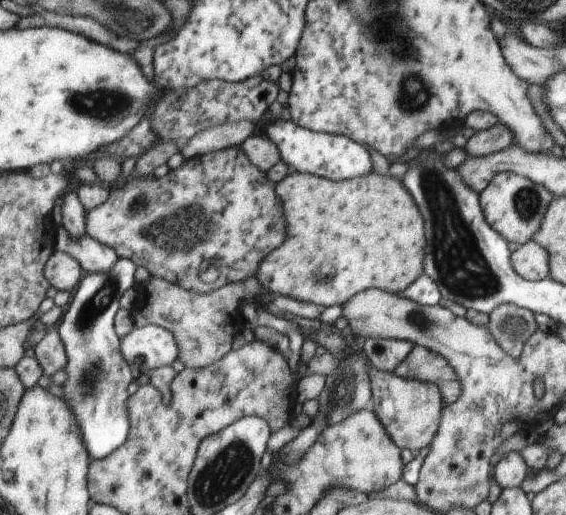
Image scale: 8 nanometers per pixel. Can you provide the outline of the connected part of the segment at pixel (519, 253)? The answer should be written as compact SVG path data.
M535 242L512 248L510 262L515 273L525 280L543 280L547 276L547 253Z

